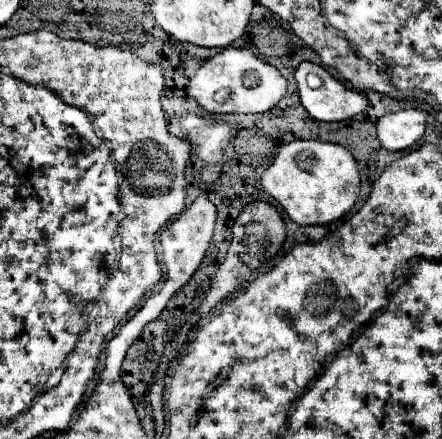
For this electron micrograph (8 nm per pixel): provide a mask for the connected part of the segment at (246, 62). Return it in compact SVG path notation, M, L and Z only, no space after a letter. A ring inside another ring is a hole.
M228 47L204 61L198 73L190 79L186 93L198 101L208 113L266 113L280 103L288 81L276 67L260 61L250 49Z

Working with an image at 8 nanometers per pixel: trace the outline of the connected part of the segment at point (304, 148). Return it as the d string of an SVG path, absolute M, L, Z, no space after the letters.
M292 141L280 147L274 163L262 173L262 189L272 195L298 225L328 225L348 213L360 193L360 173L352 153L336 143Z

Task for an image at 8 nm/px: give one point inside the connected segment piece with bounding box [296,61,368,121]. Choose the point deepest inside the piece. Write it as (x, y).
(332, 101)

